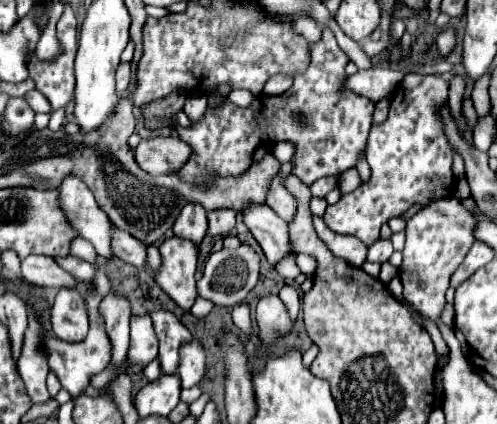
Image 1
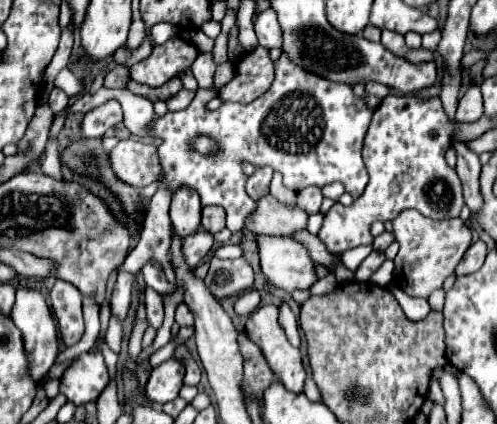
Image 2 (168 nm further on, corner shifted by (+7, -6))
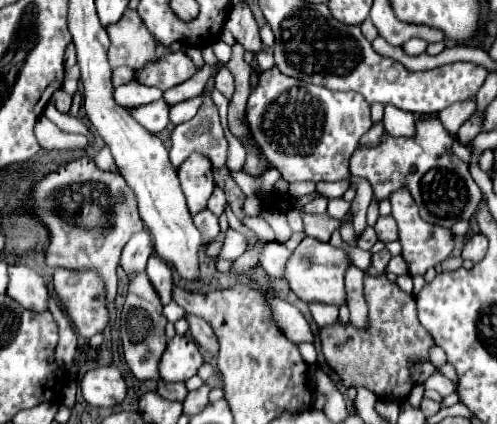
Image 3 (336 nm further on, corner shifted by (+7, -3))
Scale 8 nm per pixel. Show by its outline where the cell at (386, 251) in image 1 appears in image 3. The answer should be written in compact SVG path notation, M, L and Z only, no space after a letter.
M379 216L377 224L373 228L377 232L377 238L385 244L397 240L397 236L399 236L399 230L397 230L397 224L395 224L393 216Z

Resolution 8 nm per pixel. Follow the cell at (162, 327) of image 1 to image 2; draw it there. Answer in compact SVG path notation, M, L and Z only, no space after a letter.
M147 287L145 291L145 309L147 309L147 321L151 327L159 329L163 323L163 301L157 291Z

